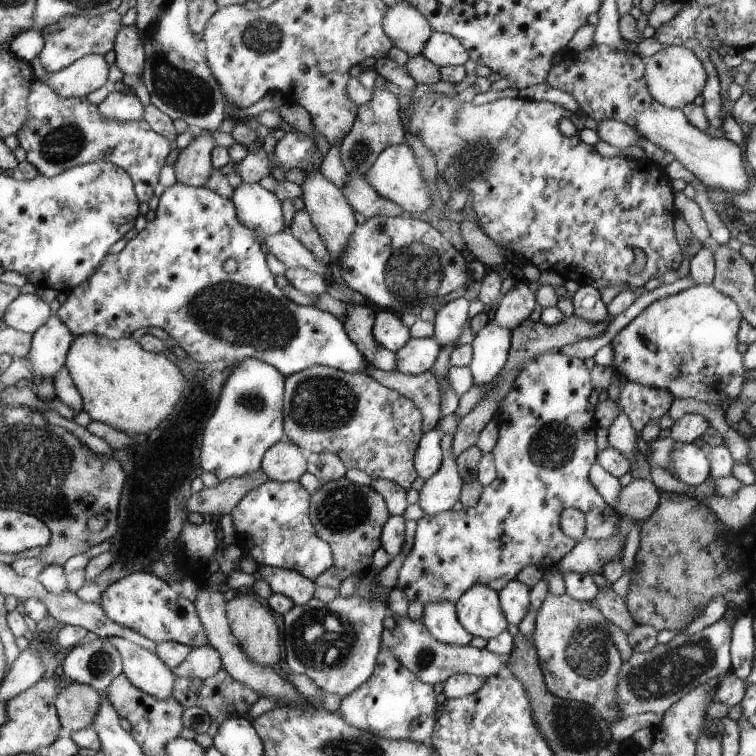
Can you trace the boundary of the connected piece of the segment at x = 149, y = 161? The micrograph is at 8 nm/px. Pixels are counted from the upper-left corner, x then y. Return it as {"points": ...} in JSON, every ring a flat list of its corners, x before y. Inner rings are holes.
{"points":[[34,78,27,98,29,115,25,125,17,132,19,145,26,151,26,161,33,164,40,175,55,177,68,169,96,161,106,161,122,167,134,182,134,193,143,209,154,196,158,172,164,166,166,156,170,154,170,141,152,130,144,119,122,122,120,119,103,117,97,105,93,105,86,96,62,98,56,94,48,82]]}

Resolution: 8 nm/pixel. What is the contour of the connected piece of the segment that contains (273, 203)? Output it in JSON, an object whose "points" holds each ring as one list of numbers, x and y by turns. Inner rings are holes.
{"points":[[242,183,233,191,240,222,244,226,256,229,257,233,274,235,284,230,282,202,259,183]]}

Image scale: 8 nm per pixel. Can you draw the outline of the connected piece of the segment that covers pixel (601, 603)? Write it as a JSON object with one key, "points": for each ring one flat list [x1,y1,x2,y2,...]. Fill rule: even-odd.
{"points":[[600,587,591,603,600,609,602,616,605,616,607,621,619,626,624,632,627,632,636,623,625,600,612,587]]}

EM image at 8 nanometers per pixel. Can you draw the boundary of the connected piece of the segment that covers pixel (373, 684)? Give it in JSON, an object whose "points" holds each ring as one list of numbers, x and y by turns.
{"points":[[382,648,373,676,360,689,344,697,336,712,352,726,372,734,387,739,412,739,431,746,438,711,435,696,431,684,423,683,411,670,402,666,390,649]]}

